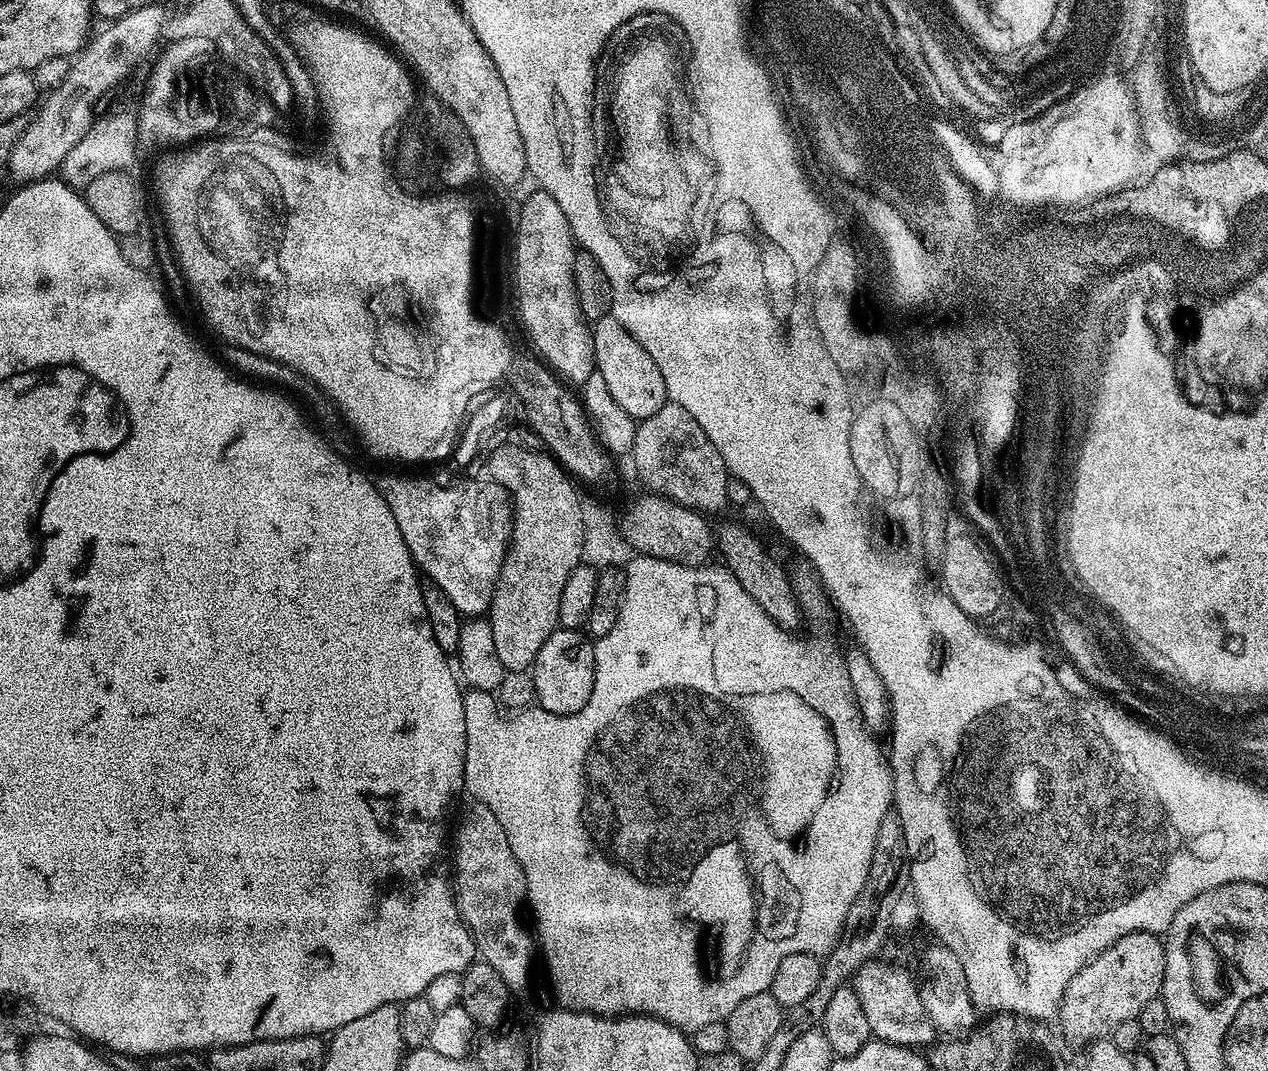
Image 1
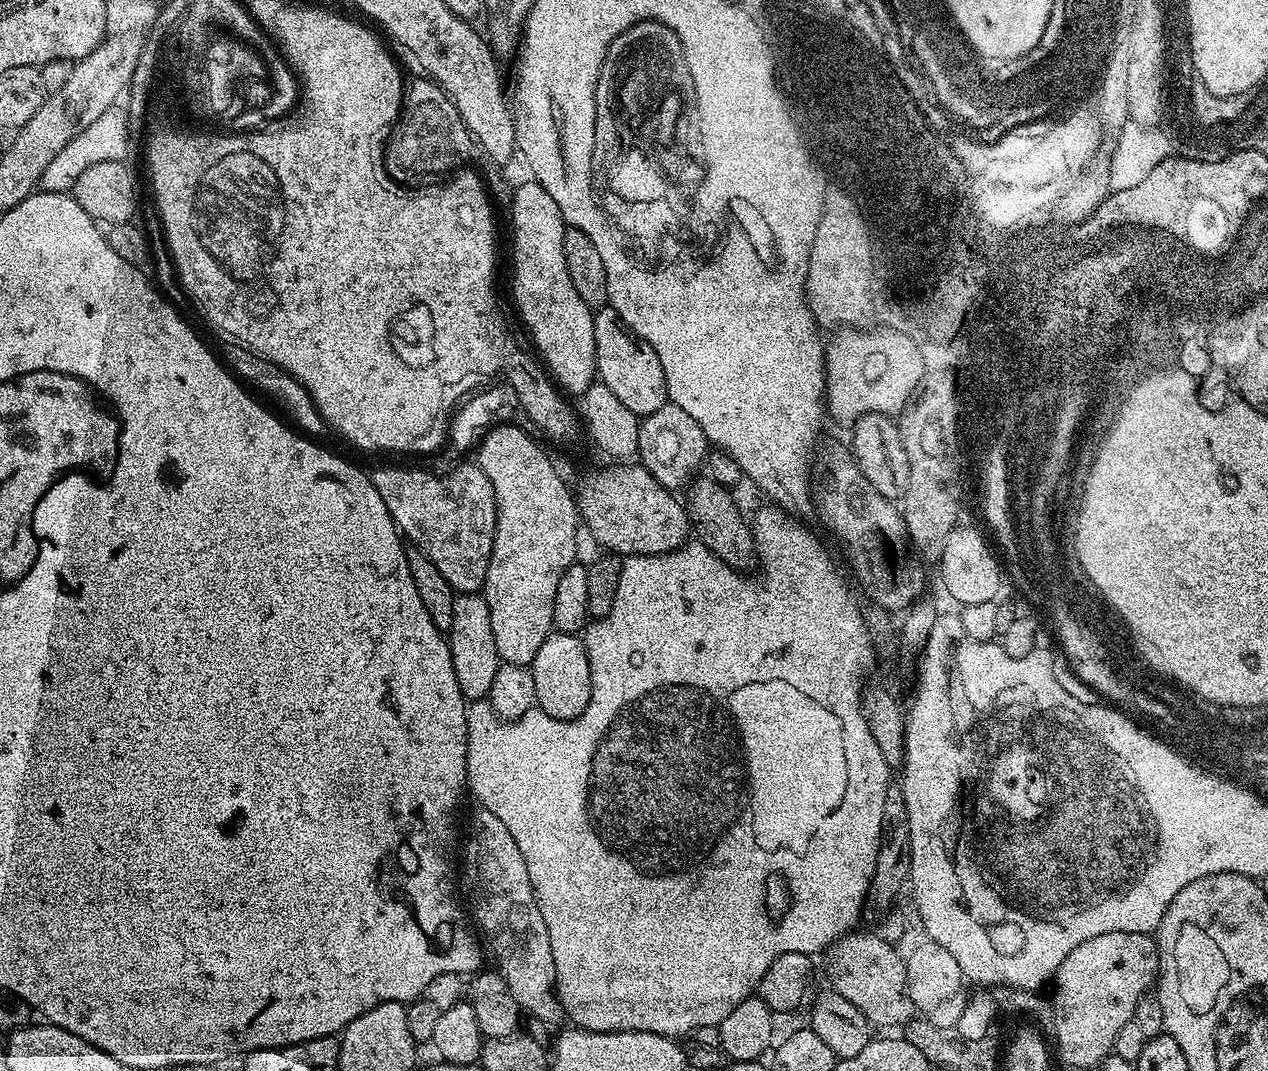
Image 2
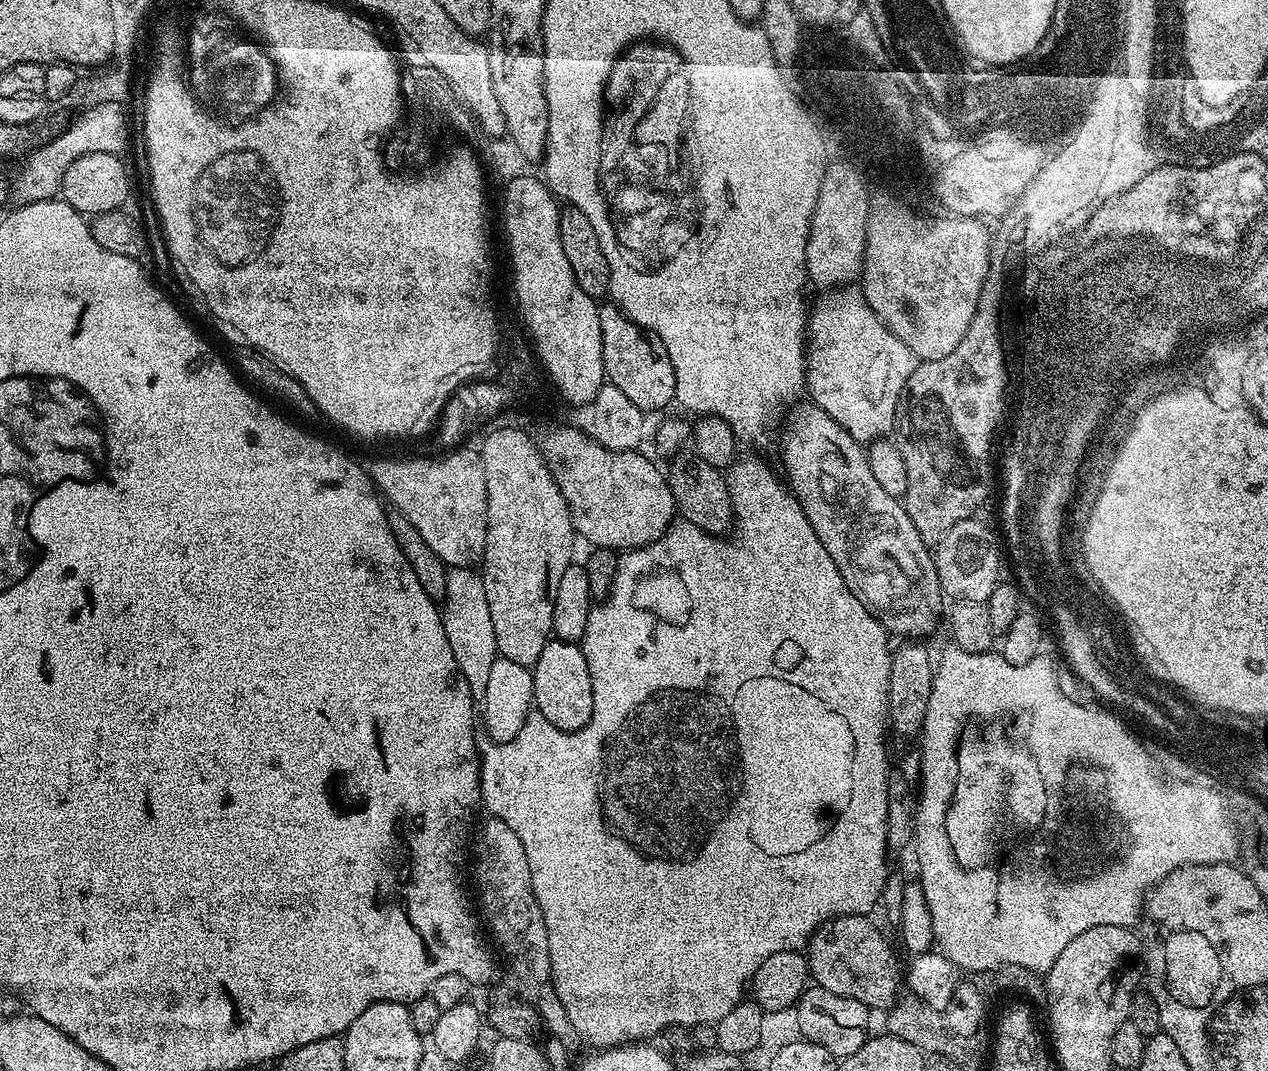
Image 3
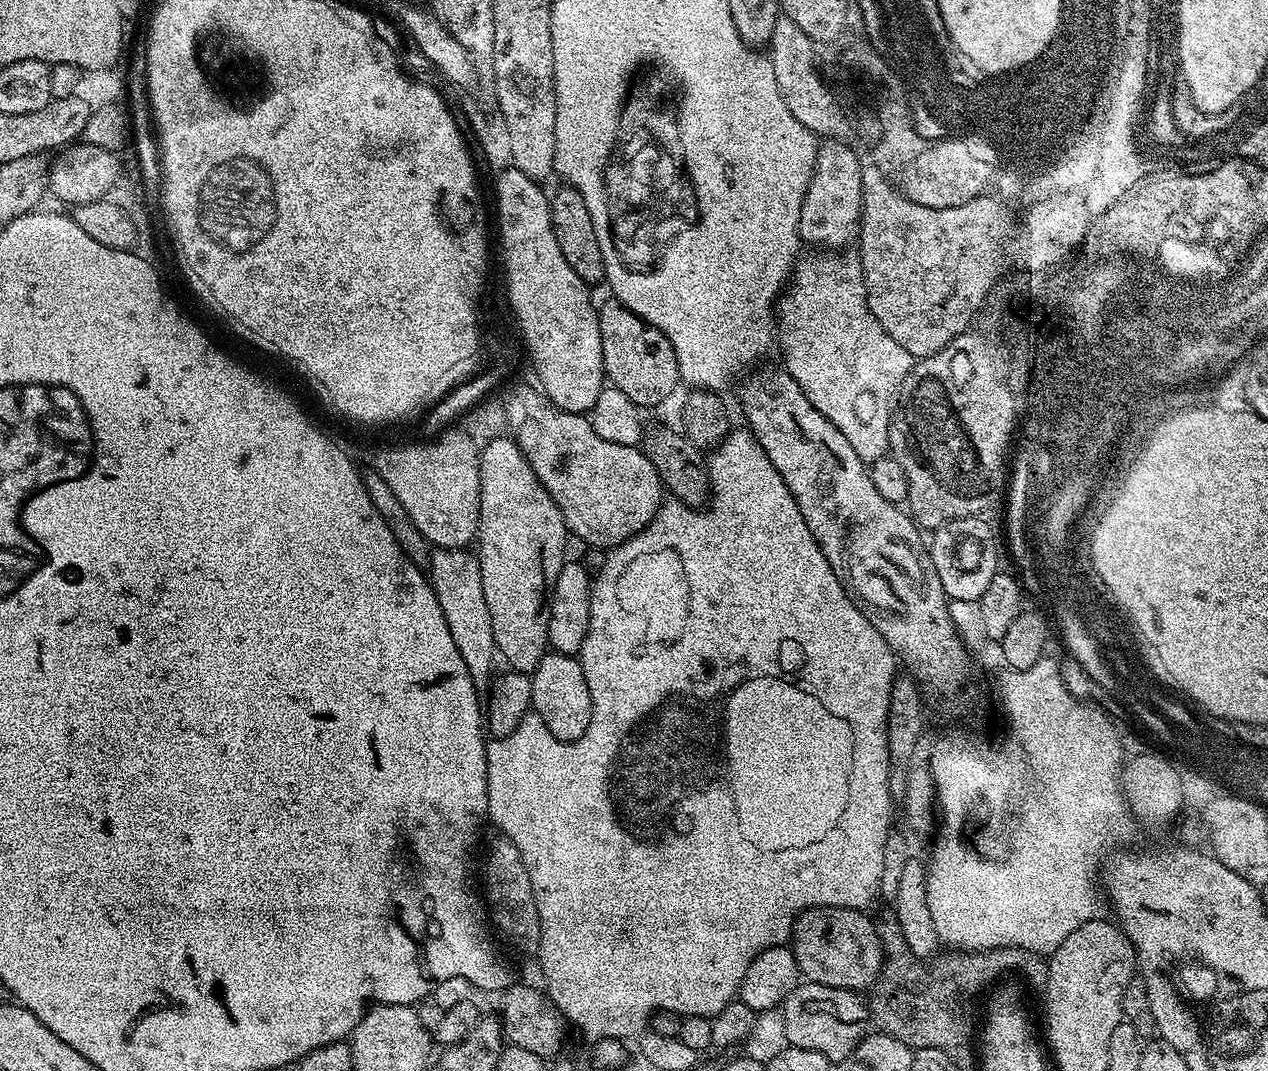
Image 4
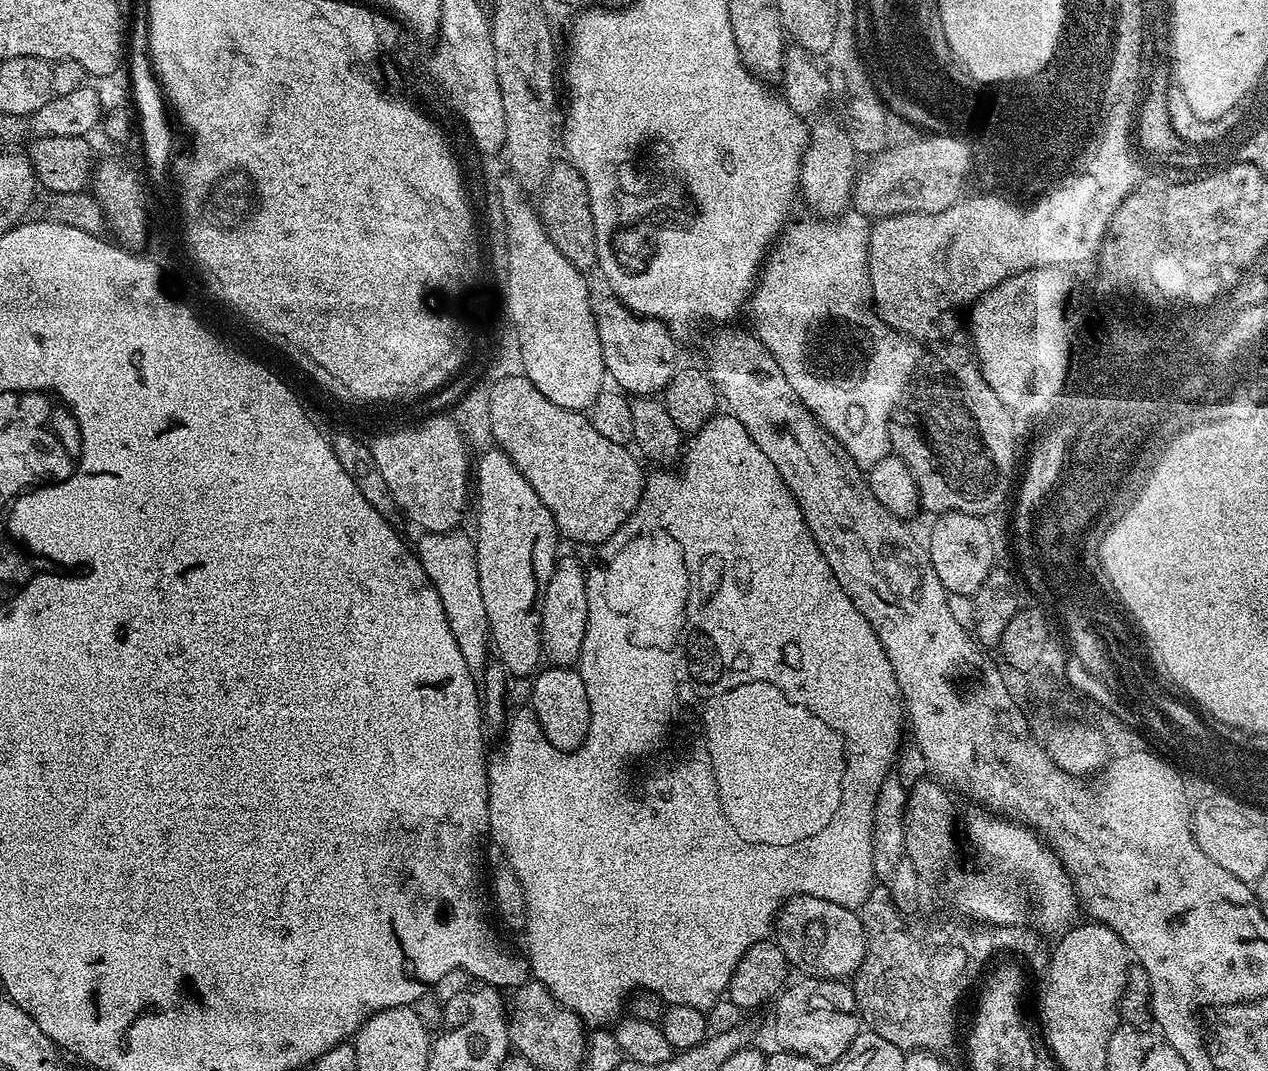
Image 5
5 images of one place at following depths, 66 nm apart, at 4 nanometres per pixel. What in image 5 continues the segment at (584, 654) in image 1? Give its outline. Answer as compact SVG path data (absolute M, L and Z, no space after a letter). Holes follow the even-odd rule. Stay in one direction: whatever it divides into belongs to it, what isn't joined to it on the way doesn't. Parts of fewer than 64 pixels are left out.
M548 666L535 673L532 684L532 708L534 720L544 731L547 747L563 752L574 752L584 745L590 730L590 702L586 694L584 679L572 666ZM545 671L545 672L544 672ZM536 680L536 681L535 681ZM536 711L536 716L535 712Z

